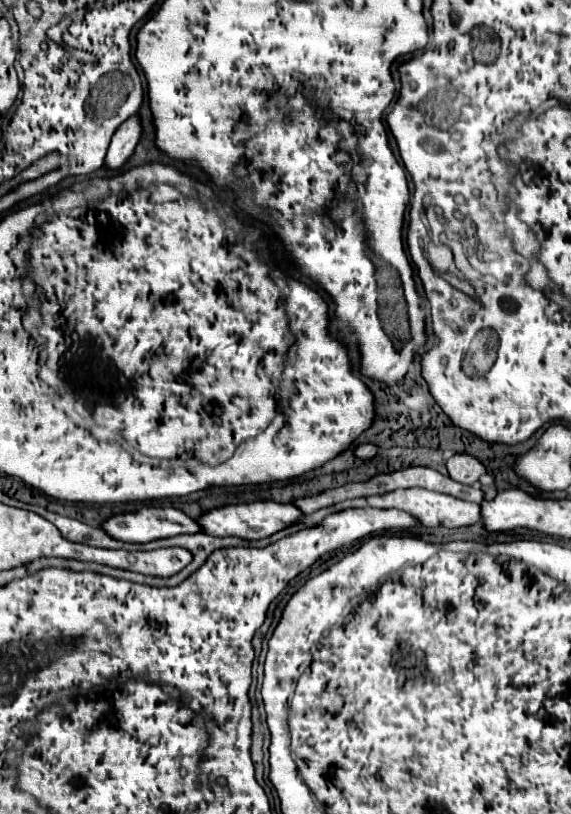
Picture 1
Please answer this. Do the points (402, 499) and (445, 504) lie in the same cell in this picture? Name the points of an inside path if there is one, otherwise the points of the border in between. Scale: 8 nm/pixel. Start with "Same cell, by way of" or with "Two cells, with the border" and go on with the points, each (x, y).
Same cell, by way of (423, 496)

